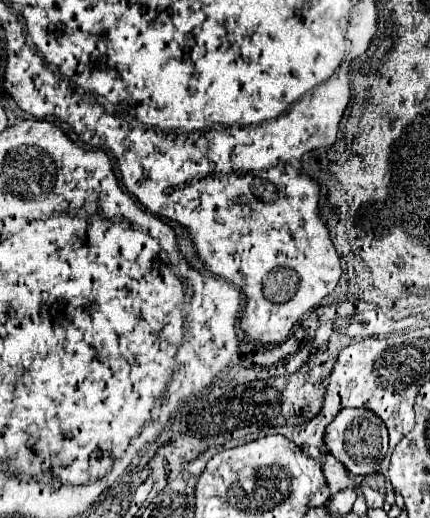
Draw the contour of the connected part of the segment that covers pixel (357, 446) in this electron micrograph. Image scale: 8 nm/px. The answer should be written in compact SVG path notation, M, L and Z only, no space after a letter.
M357 407L357 409L341 409L335 415L335 419L325 429L323 443L327 451L335 459L339 459L353 475L369 475L379 469L383 457L387 455L389 437L387 437L385 423L373 411Z

